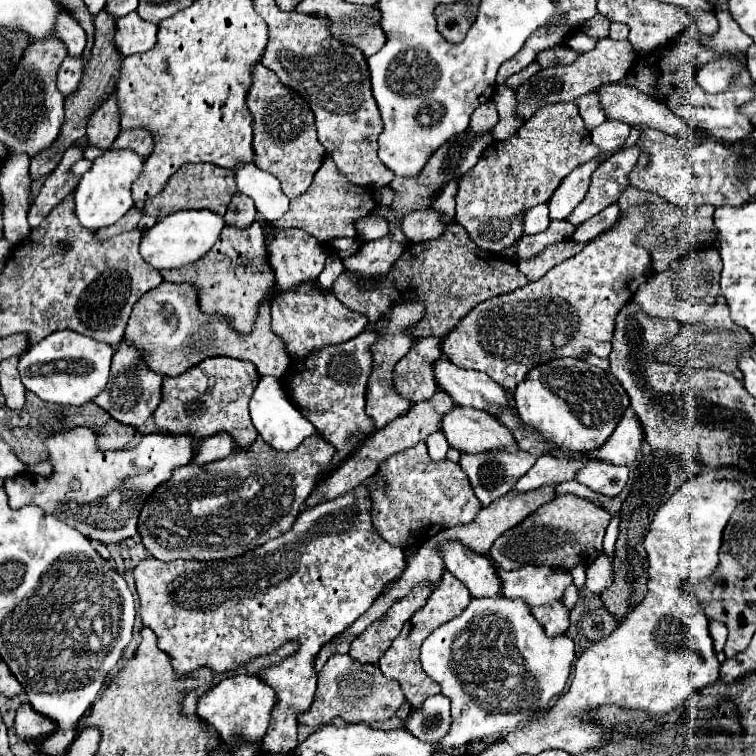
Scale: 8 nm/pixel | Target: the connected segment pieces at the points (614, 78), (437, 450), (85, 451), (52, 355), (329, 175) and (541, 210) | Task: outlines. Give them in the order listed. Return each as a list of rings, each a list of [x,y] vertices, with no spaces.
[[[603,38],[597,42],[597,46],[591,52],[581,54],[573,64],[539,70],[525,84],[521,84],[517,88],[517,102],[519,102],[517,114],[521,118],[529,118],[531,112],[535,112],[535,108],[539,108],[543,104],[571,102],[579,96],[599,88],[605,82],[619,82],[619,80],[623,80],[623,76],[627,76],[627,68],[631,68],[631,64],[635,64],[635,56],[637,56],[637,52],[629,44],[629,40],[617,42],[611,38]]]
[[[435,432],[435,434],[431,434],[431,436],[425,440],[425,444],[427,444],[429,456],[431,456],[433,462],[439,462],[439,460],[445,460],[445,458],[447,458],[449,444],[447,444],[443,432]]]
[[[85,426],[49,434],[43,442],[49,450],[49,462],[53,466],[51,476],[23,472],[11,480],[5,480],[9,506],[21,508],[35,504],[47,514],[53,514],[71,528],[79,530],[89,540],[99,540],[103,544],[135,538],[137,516],[147,496],[161,482],[169,480],[175,468],[189,464],[193,456],[193,444],[189,438],[183,436],[175,440],[161,434],[147,434],[133,448],[101,450],[97,446],[95,432]]]
[[[61,330],[47,336],[19,358],[21,382],[29,392],[37,394],[45,402],[83,406],[85,402],[91,402],[107,386],[113,352],[115,350],[111,346],[101,344],[93,338],[87,338],[71,330]]]
[[[327,156],[323,160],[321,168],[315,172],[313,182],[307,188],[307,192],[297,196],[297,198],[293,198],[289,212],[283,218],[271,222],[271,226],[275,226],[275,228],[301,228],[307,234],[311,234],[313,238],[317,238],[321,244],[327,244],[331,238],[355,236],[353,222],[363,218],[363,216],[367,216],[367,214],[371,214],[373,208],[375,208],[373,190],[349,184],[337,172],[335,162]]]
[[[537,204],[535,208],[529,208],[523,216],[523,232],[525,234],[539,234],[547,230],[549,226],[549,208],[547,204]]]

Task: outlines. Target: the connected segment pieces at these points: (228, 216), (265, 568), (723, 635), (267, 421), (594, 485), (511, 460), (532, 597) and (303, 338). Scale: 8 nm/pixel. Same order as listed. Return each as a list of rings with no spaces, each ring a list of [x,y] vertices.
[[[237,192],[237,194],[233,196],[233,200],[231,200],[227,212],[225,212],[225,222],[227,222],[229,226],[235,226],[235,228],[239,228],[239,230],[245,230],[247,226],[253,224],[255,214],[257,214],[257,208],[255,208],[253,200],[251,200],[249,196]]]
[[[367,480],[361,482],[353,492],[303,510],[295,520],[293,528],[275,540],[229,560],[173,560],[159,562],[157,558],[145,558],[133,570],[135,586],[139,596],[141,620],[159,638],[159,648],[173,660],[175,672],[185,676],[199,666],[209,666],[215,672],[225,672],[235,666],[249,662],[255,656],[269,654],[287,640],[299,640],[301,648],[295,656],[285,658],[281,664],[267,668],[259,678],[269,684],[277,694],[277,708],[271,718],[271,728],[263,740],[263,750],[293,754],[297,746],[299,716],[309,712],[315,696],[317,674],[313,660],[321,646],[333,636],[351,626],[379,596],[385,584],[393,582],[405,568],[403,550],[387,544],[371,524],[371,502],[367,500]]]
[[[710,620],[709,632],[713,640],[713,644],[715,644],[715,650],[717,650],[717,652],[721,652],[728,636],[726,626],[722,622]]]
[[[263,376],[259,382],[255,396],[251,398],[251,420],[259,436],[275,450],[295,450],[307,436],[321,436],[319,430],[307,418],[303,418],[303,414],[295,406],[291,406],[281,380],[273,376]]]
[[[591,460],[591,464],[587,464],[587,470],[579,472],[577,482],[585,484],[593,492],[599,492],[605,496],[617,496],[625,488],[627,478],[629,478],[629,468]]]
[[[481,452],[461,454],[461,468],[469,476],[471,488],[481,506],[489,506],[499,496],[515,488],[515,482],[529,472],[535,464],[535,456],[529,452]]]
[[[525,566],[513,572],[497,568],[497,574],[503,582],[505,598],[521,598],[527,606],[547,606],[563,600],[567,586],[573,584],[573,578],[567,570],[557,568],[539,568]]]
[[[315,282],[299,284],[291,290],[279,290],[271,300],[271,330],[275,336],[281,336],[291,360],[303,360],[323,346],[347,342],[363,332],[367,324],[365,316],[351,312],[343,304],[335,304],[333,292],[321,290]]]

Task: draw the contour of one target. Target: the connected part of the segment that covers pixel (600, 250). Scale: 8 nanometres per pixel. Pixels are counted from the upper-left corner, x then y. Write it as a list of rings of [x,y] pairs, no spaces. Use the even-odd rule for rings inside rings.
[[[647,202],[631,206],[615,224],[613,228],[601,232],[601,236],[593,238],[583,250],[569,260],[557,264],[551,268],[543,278],[537,282],[529,282],[527,286],[513,290],[509,294],[493,296],[477,308],[473,308],[465,318],[459,320],[459,324],[443,338],[419,338],[395,366],[395,388],[401,396],[409,398],[413,404],[427,400],[435,392],[435,374],[431,372],[431,364],[439,360],[439,356],[447,356],[453,364],[459,364],[459,368],[467,370],[479,370],[485,372],[489,378],[493,378],[503,388],[517,388],[525,378],[529,368],[535,368],[539,364],[545,364],[547,360],[555,358],[585,358],[589,354],[599,358],[609,358],[611,354],[611,338],[615,330],[615,316],[621,312],[623,304],[627,304],[633,294],[653,276],[653,264],[651,256],[645,248],[637,244],[637,236],[643,232],[643,228],[651,222],[651,206]]]

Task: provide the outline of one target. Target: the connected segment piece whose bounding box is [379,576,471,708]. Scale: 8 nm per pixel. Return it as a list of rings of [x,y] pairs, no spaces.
[[[455,576],[443,578],[439,584],[439,590],[433,590],[431,596],[427,598],[427,604],[423,608],[419,608],[419,612],[415,612],[415,616],[411,616],[411,620],[407,620],[407,624],[403,626],[401,634],[393,640],[393,644],[387,648],[387,652],[381,656],[379,660],[379,668],[383,672],[383,676],[393,678],[399,682],[407,702],[413,708],[419,708],[419,704],[423,704],[423,700],[427,700],[429,696],[435,696],[441,692],[441,688],[423,672],[421,668],[421,660],[419,660],[419,648],[421,642],[435,630],[439,628],[439,624],[445,624],[447,620],[459,616],[459,612],[471,602],[471,596],[467,592],[467,588],[463,584],[459,584],[459,580],[455,580]]]

